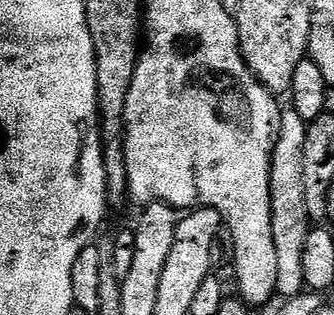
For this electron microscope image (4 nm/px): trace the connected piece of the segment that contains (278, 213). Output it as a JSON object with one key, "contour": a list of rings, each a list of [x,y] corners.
{"contour":[[[293,110],[282,112],[282,120],[278,124],[278,141],[272,154],[272,170],[270,171],[270,205],[272,206],[272,242],[276,242],[276,286],[277,295],[295,296],[306,288],[304,282],[304,242],[308,242],[308,234],[312,221],[308,214],[308,206],[304,202],[304,144],[308,124]]]}

